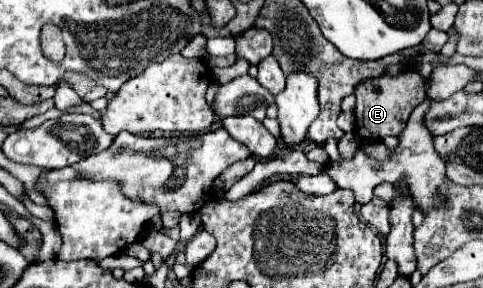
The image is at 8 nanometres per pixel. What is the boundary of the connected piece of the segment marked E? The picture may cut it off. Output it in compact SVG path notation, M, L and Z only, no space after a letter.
M407 68L407 70L399 72L397 76L385 74L377 80L365 80L365 82L357 84L355 98L357 98L355 134L361 136L363 140L381 142L389 134L403 132L403 128L411 116L411 110L425 98L425 78L415 68Z

